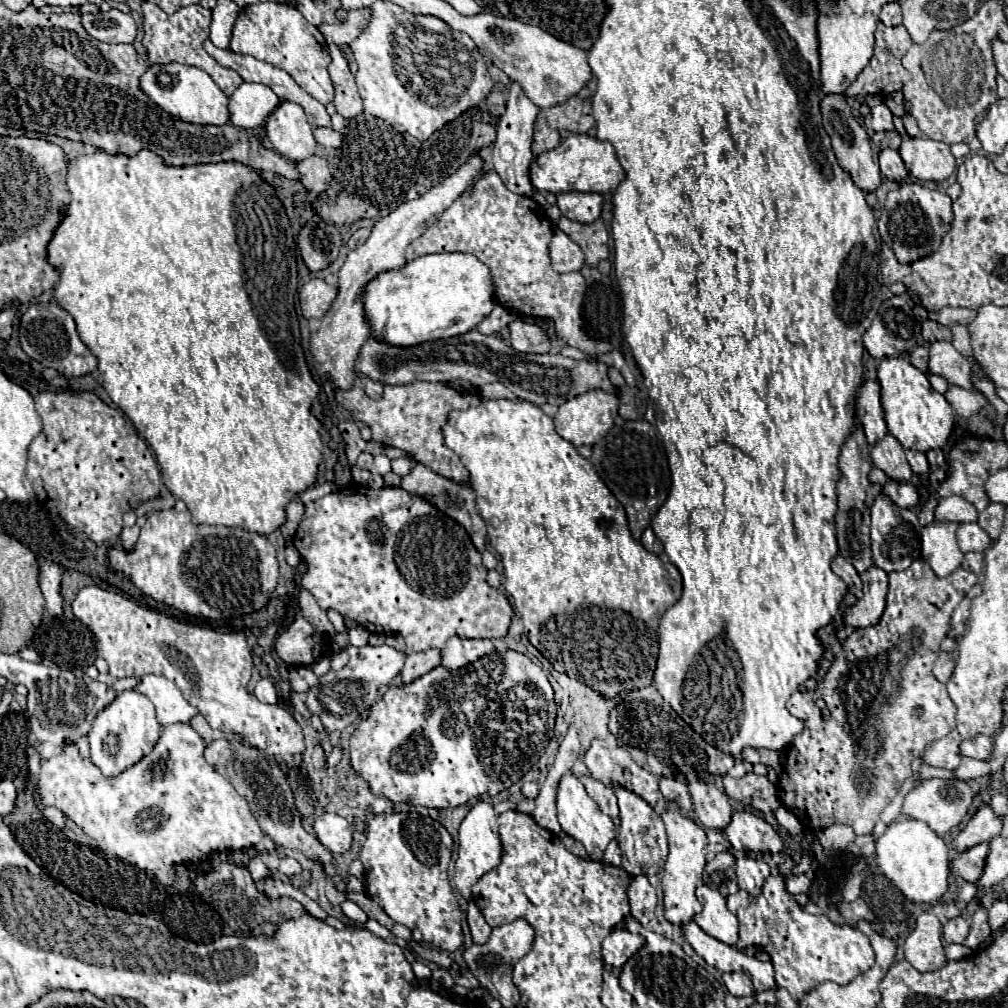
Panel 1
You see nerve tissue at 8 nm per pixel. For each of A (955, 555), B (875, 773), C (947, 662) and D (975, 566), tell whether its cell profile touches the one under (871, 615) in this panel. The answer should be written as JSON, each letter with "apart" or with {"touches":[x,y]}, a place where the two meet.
{"A":"apart","B":{"touches":[882,611]},"C":"apart","D":"apart"}

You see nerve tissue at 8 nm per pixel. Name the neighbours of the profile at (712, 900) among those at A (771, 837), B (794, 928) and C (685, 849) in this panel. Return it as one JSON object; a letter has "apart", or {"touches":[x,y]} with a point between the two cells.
{"A":"apart","B":{"touches":[736,918]},"C":{"touches":[698,900]}}

